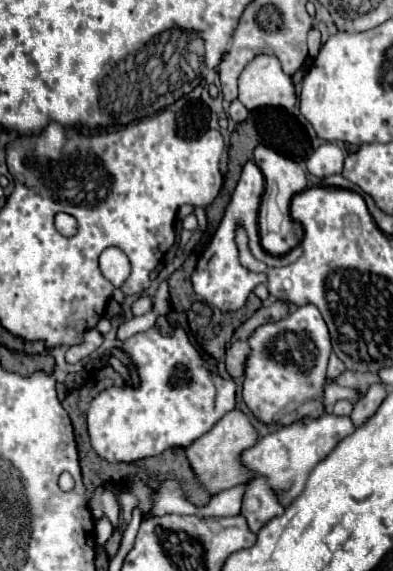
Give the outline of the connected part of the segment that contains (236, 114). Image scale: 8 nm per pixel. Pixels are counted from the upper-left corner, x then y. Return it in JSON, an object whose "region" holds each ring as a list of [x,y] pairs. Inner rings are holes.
{"region":[[[233,101],[233,103],[231,103],[231,107],[229,107],[229,117],[231,117],[235,123],[245,121],[247,115],[249,115],[249,111],[243,107],[243,103],[239,103],[239,101]]]}

